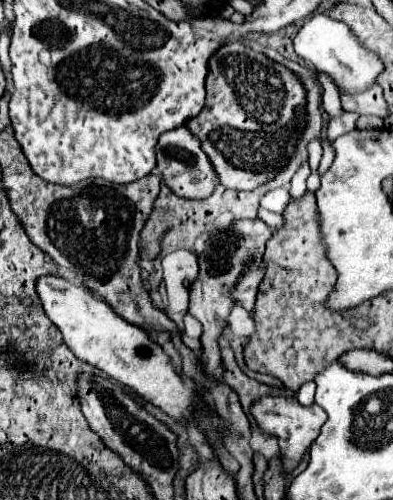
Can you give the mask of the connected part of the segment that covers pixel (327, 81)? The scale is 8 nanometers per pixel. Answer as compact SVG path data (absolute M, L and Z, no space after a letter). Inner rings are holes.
M317 71L317 77L319 77L319 83L321 83L321 87L323 87L323 109L325 109L329 115L339 115L341 103L339 103L339 91L337 91L335 83L333 83L331 77L327 77L325 73L319 73L319 71Z

